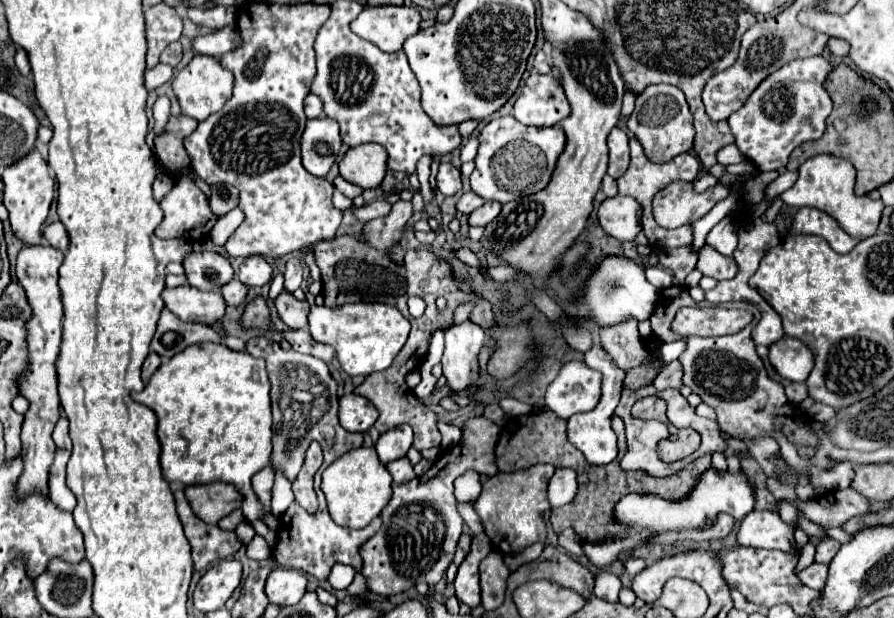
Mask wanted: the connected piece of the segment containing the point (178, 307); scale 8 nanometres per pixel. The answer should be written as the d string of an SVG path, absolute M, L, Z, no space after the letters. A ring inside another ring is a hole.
M190 284L166 288L162 292L164 306L186 322L212 324L224 316L226 302L220 292L202 292Z

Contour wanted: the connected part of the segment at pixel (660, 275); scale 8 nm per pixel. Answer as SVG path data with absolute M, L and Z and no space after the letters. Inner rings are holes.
M648 267L645 269L647 280L659 290L673 285L673 275L660 267Z

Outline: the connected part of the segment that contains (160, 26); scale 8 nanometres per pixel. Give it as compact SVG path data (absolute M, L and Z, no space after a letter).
M156 4L144 12L146 16L146 38L148 38L148 52L146 52L146 66L152 68L158 64L160 52L182 34L182 16L176 8Z

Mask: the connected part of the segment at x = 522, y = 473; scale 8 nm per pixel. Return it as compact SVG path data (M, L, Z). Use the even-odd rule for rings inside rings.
M536 464L526 470L516 470L510 474L500 472L482 480L482 494L474 502L474 510L478 512L484 532L492 540L492 546L500 554L518 554L524 548L546 540L542 512L550 510L546 488L554 470L556 468L552 464Z

